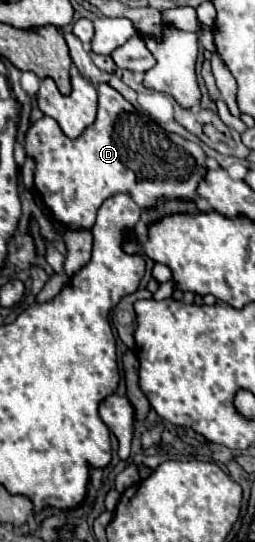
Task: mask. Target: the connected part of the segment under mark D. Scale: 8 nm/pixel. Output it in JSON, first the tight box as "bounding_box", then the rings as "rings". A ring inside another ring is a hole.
{"bounding_box":[26,83,206,229],"rings":[[[106,83],[96,85],[98,91],[98,115],[96,121],[86,127],[78,139],[68,139],[58,123],[50,117],[38,119],[26,135],[26,155],[34,159],[34,185],[42,195],[42,201],[52,211],[52,215],[64,223],[68,229],[92,229],[96,221],[98,207],[112,195],[126,193],[134,199],[140,209],[152,209],[160,201],[198,201],[198,183],[206,177],[206,155],[200,145],[182,139],[176,133],[166,133],[156,125],[146,113],[134,109],[116,89]]]}

